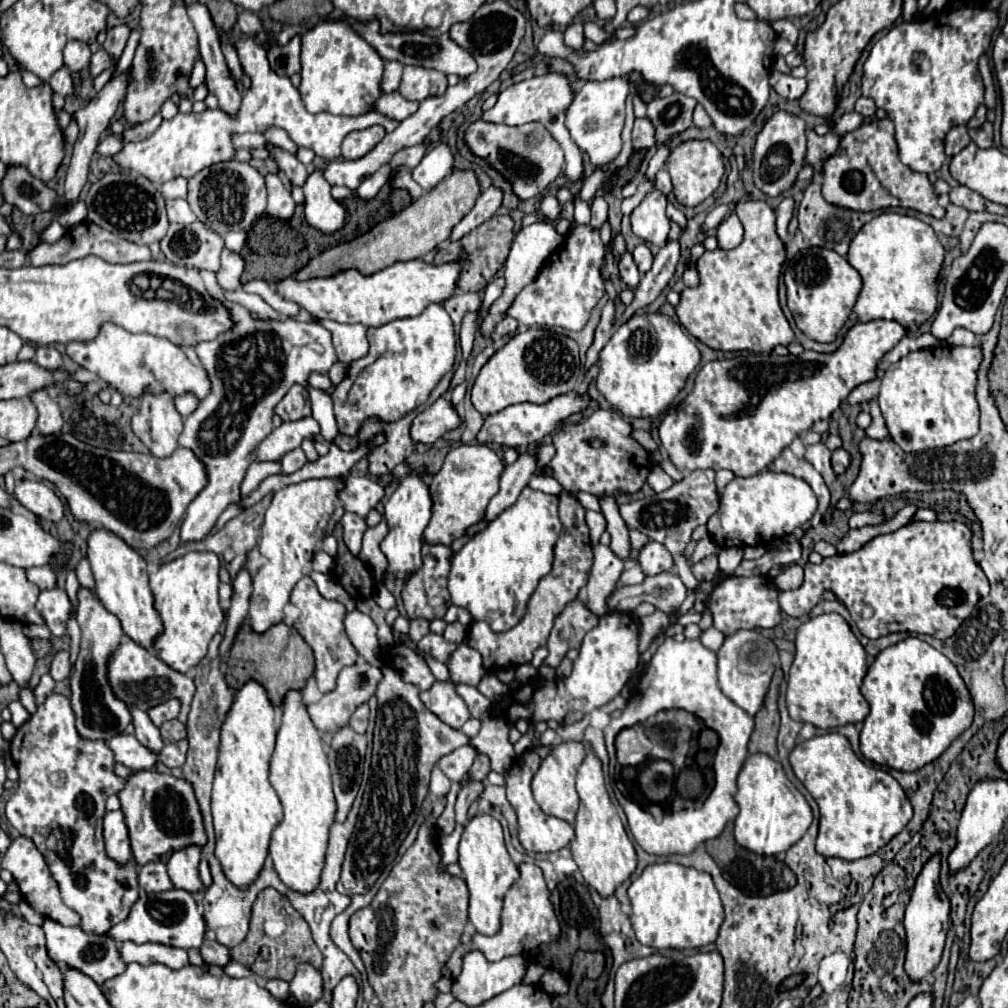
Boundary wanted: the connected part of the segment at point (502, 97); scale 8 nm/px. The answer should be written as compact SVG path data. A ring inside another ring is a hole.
M547 73L541 77L531 77L519 83L513 83L505 91L499 93L497 103L490 110L483 113L482 119L487 122L505 125L523 125L531 121L539 121L547 127L547 131L557 139L565 151L565 175L575 181L579 179L583 165L581 165L581 149L571 141L569 131L565 129L565 111L573 101L573 91L569 85L569 79L559 73Z

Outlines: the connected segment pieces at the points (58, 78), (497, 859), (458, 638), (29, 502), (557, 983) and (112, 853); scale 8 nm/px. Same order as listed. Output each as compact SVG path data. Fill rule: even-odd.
M61 67L51 79L49 79L49 85L53 87L55 93L61 93L61 95L71 95L73 93L73 83L71 83L71 75L69 75L69 69L67 67Z
M481 813L465 825L459 841L459 865L463 869L463 879L469 887L469 921L479 933L493 935L499 929L499 913L505 891L519 879L519 869L505 849L503 829L495 817Z
M449 623L443 637L453 643L463 643L467 639L467 633L465 633L465 627L461 627L459 623Z
M29 479L21 481L15 487L15 497L39 519L59 523L65 517L65 507L61 499L55 495L53 489L49 489L41 481L29 481Z
M545 971L545 975L541 977L539 985L549 993L549 995L565 995L569 991L569 985L565 981L565 977L559 971Z
M111 811L103 819L103 837L105 837L105 853L109 859L113 859L119 865L129 863L131 851L129 851L129 837L125 831L123 815L121 811Z

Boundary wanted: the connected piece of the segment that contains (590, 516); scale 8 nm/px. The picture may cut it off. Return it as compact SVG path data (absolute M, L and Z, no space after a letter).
M587 511L587 525L589 525L589 531L591 531L591 545L597 545L599 543L599 537L601 533L605 531L605 517L601 513L595 513L595 511Z

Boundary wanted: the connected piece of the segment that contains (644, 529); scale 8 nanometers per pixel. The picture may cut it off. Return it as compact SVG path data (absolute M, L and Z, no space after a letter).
M693 471L685 475L679 483L673 483L671 489L663 493L655 493L653 497L643 497L625 505L619 505L619 513L629 529L637 529L643 535L647 535L651 541L657 541L669 549L669 553L675 559L675 573L681 577L681 581L689 587L695 589L695 603L689 609L689 613L703 613L707 607L707 593L699 587L699 581L691 573L691 567L687 565L685 559L685 547L691 541L691 533L695 527L707 523L707 519L719 509L719 497L715 493L715 471Z

